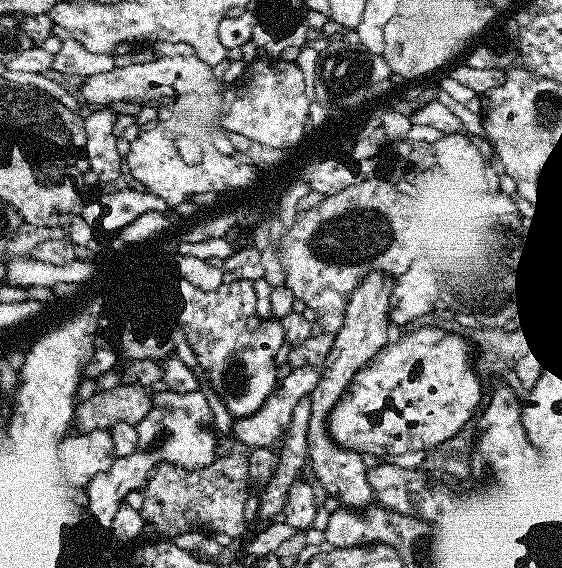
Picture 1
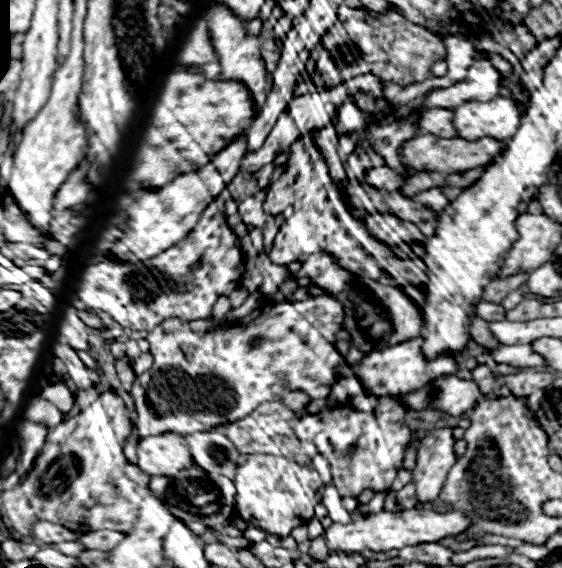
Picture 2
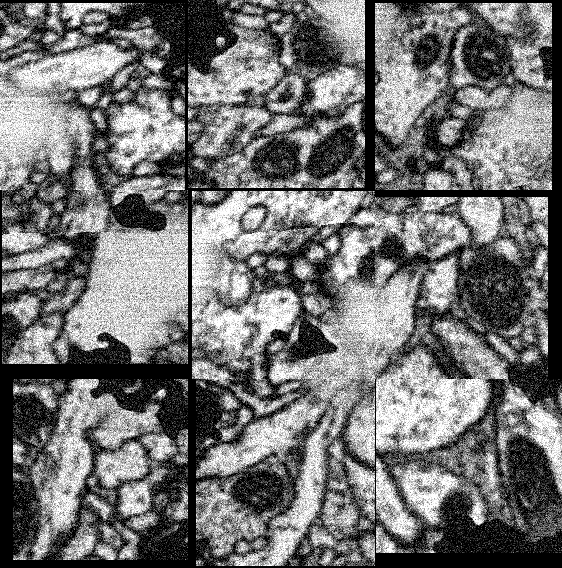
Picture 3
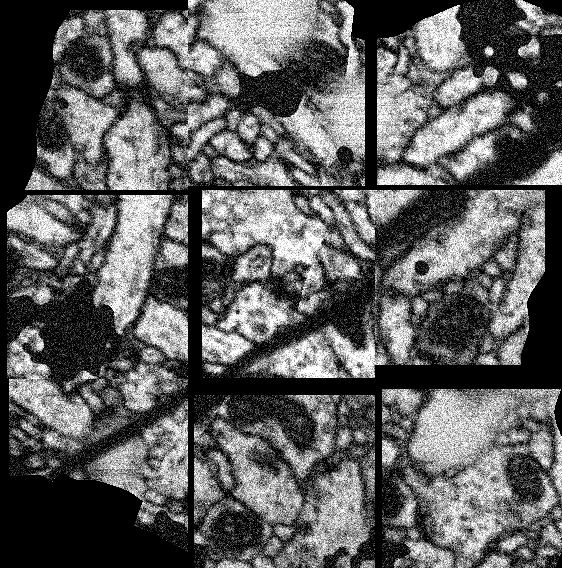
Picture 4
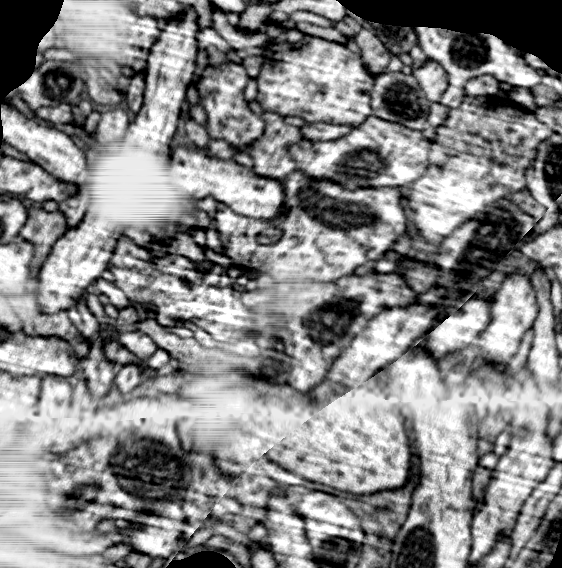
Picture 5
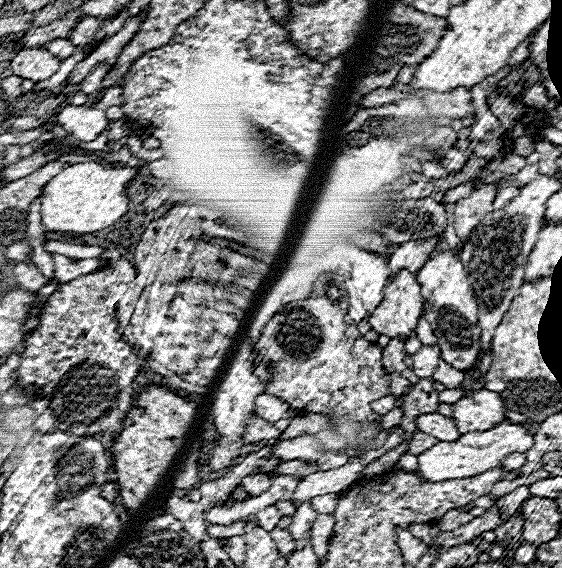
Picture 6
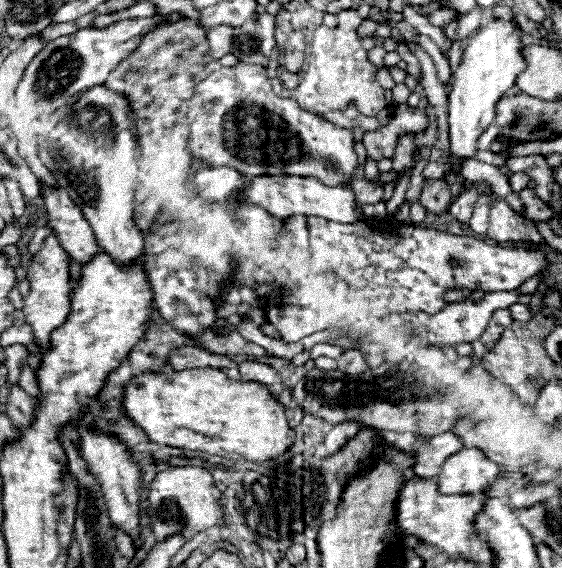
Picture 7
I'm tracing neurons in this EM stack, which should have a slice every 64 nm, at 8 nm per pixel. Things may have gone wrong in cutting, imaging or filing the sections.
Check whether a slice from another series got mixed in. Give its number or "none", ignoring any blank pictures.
6

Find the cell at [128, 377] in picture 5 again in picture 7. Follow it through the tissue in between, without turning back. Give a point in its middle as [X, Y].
[339, 436]

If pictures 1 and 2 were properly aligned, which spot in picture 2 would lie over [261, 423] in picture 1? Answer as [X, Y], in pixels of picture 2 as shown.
[300, 114]

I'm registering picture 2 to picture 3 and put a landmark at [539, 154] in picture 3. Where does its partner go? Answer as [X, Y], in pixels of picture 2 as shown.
[16, 363]

